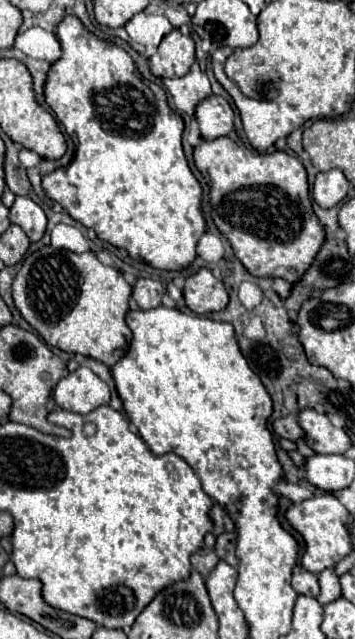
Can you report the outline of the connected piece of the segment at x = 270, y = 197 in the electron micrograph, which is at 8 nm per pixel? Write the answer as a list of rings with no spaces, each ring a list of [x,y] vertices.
[[[219,137],[213,141],[203,141],[195,147],[195,165],[201,173],[207,173],[211,185],[211,207],[213,207],[213,221],[217,229],[229,239],[235,257],[245,265],[245,269],[253,277],[279,277],[287,283],[299,281],[305,271],[315,261],[319,247],[325,243],[325,231],[311,209],[309,197],[309,183],[305,167],[291,155],[283,151],[275,153],[251,153],[247,147],[237,145],[229,137]]]

